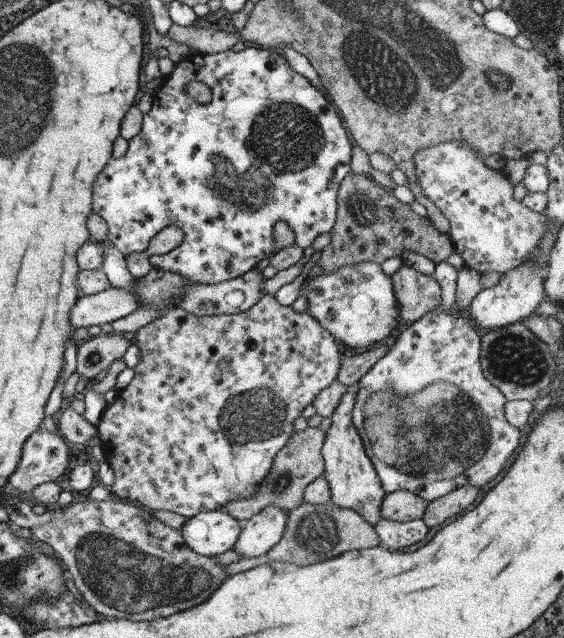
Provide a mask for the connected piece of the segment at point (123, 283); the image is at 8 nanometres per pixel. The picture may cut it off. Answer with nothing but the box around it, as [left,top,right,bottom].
[101,239,138,289]

